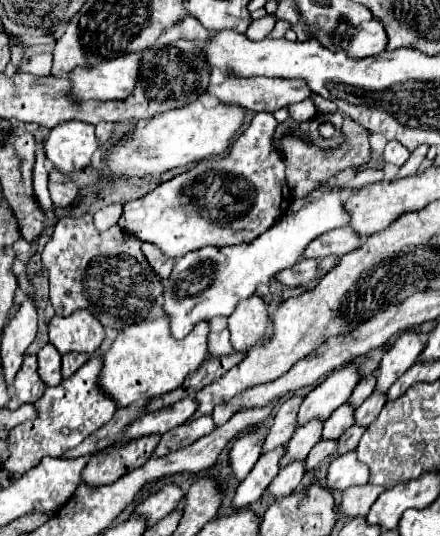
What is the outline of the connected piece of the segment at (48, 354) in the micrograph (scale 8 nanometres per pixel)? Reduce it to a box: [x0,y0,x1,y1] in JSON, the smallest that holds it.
[38,344,62,386]

